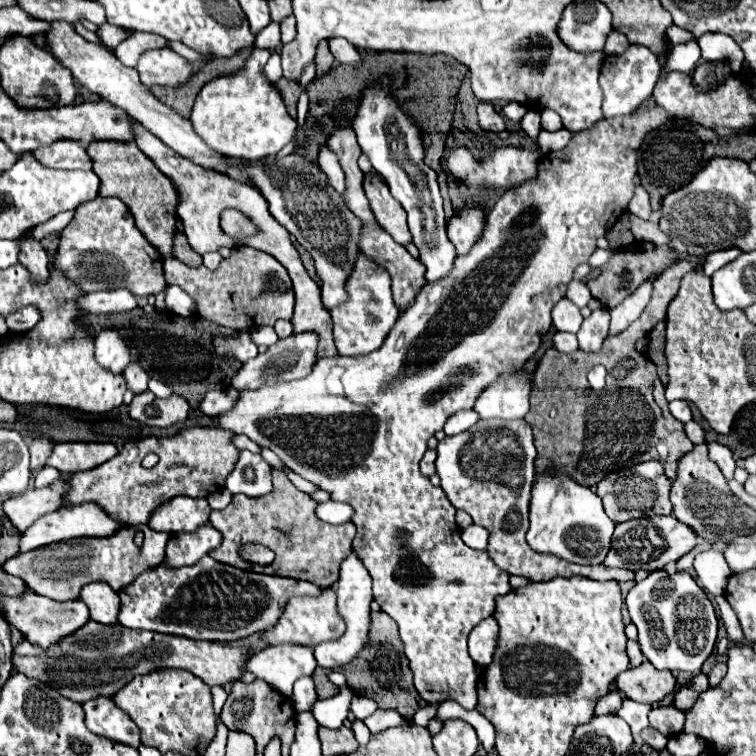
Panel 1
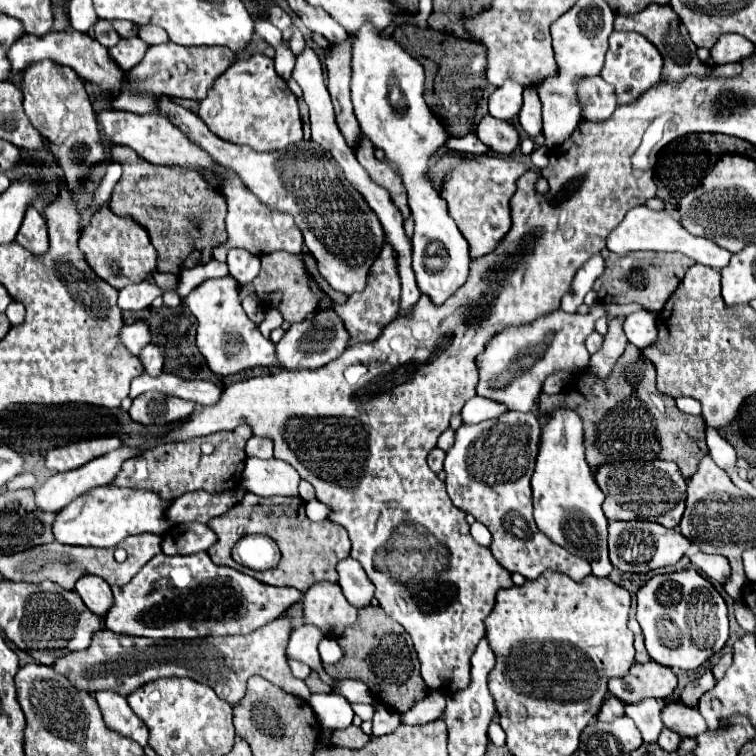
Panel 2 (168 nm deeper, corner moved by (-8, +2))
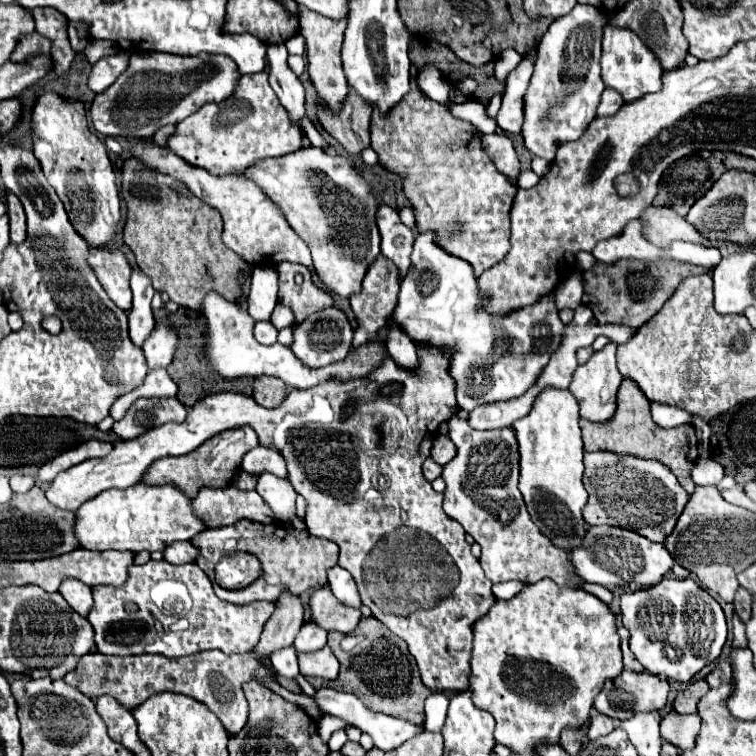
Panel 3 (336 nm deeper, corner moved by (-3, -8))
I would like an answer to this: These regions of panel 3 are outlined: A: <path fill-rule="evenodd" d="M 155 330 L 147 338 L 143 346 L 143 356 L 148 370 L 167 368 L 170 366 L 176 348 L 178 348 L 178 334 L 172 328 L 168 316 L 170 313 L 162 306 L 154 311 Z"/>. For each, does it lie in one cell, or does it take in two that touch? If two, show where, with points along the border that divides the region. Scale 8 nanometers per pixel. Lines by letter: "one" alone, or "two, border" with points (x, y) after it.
A: one

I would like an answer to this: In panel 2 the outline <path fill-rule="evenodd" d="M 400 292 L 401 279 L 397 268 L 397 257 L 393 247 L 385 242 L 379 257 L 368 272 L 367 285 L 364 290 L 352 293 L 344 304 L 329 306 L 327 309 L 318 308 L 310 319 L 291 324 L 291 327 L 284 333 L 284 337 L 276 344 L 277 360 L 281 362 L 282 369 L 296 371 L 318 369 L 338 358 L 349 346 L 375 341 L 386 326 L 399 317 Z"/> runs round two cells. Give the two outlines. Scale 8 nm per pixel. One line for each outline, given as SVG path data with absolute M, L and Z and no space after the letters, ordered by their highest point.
M385 242L379 257L368 272L366 288L361 292L352 293L344 304L334 305L350 335L349 346L375 341L386 326L399 317L400 292L401 279L397 268L397 257L393 247Z
M329 306L327 309L318 308L310 319L305 319L299 323L291 324L284 333L284 337L276 344L277 360L281 362L283 370L314 370L330 363L330 361L338 358L349 347L350 335L345 329L341 317L335 311L335 306Z

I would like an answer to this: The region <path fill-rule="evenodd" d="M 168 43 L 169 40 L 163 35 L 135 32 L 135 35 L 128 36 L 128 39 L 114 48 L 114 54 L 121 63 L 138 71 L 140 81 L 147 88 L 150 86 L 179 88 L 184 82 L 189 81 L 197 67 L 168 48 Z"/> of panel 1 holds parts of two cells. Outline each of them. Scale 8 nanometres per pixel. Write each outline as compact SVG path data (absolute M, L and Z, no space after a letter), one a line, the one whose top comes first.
M135 32L135 35L128 36L128 39L114 48L114 54L121 63L135 68L144 51L168 48L168 43L169 40L165 39L163 35Z
M170 48L144 51L135 69L139 79L150 86L179 88L196 72L196 65L183 59Z

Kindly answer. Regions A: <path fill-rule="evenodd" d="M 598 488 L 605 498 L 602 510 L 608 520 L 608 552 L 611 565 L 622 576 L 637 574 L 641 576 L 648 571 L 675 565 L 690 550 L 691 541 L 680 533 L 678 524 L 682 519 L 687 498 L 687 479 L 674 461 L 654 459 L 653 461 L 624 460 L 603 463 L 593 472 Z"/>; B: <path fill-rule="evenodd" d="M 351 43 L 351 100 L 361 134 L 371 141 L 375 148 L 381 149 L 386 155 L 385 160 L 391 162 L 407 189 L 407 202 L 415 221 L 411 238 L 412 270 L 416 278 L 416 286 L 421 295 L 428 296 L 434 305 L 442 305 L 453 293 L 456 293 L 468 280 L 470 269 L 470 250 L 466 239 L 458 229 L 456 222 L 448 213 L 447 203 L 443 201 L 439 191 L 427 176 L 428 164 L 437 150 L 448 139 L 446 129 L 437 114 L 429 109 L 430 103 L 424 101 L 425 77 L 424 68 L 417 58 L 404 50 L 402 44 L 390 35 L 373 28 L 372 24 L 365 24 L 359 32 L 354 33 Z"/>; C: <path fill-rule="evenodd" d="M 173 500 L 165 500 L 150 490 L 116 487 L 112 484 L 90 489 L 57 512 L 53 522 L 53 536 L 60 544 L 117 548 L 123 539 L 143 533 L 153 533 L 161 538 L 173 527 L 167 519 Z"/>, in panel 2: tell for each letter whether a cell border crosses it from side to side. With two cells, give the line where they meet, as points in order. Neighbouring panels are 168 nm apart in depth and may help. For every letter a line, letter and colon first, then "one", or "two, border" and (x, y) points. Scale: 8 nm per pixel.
A: two, border (608, 520), (642, 519), (658, 522), (667, 528), (676, 528)
B: one
C: one

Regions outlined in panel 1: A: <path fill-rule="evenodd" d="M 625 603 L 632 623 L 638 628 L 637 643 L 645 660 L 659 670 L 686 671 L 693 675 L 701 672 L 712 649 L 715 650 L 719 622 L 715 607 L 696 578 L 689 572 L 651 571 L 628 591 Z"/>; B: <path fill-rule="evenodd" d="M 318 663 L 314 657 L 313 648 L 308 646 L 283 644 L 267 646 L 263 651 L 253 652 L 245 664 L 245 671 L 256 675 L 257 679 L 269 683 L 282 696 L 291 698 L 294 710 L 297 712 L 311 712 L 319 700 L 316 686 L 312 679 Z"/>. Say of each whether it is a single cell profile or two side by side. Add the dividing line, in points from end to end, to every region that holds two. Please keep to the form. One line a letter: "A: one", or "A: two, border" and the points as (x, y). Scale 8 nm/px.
A: one
B: two, border (311, 676), (300, 676), (292, 684), (291, 697)

